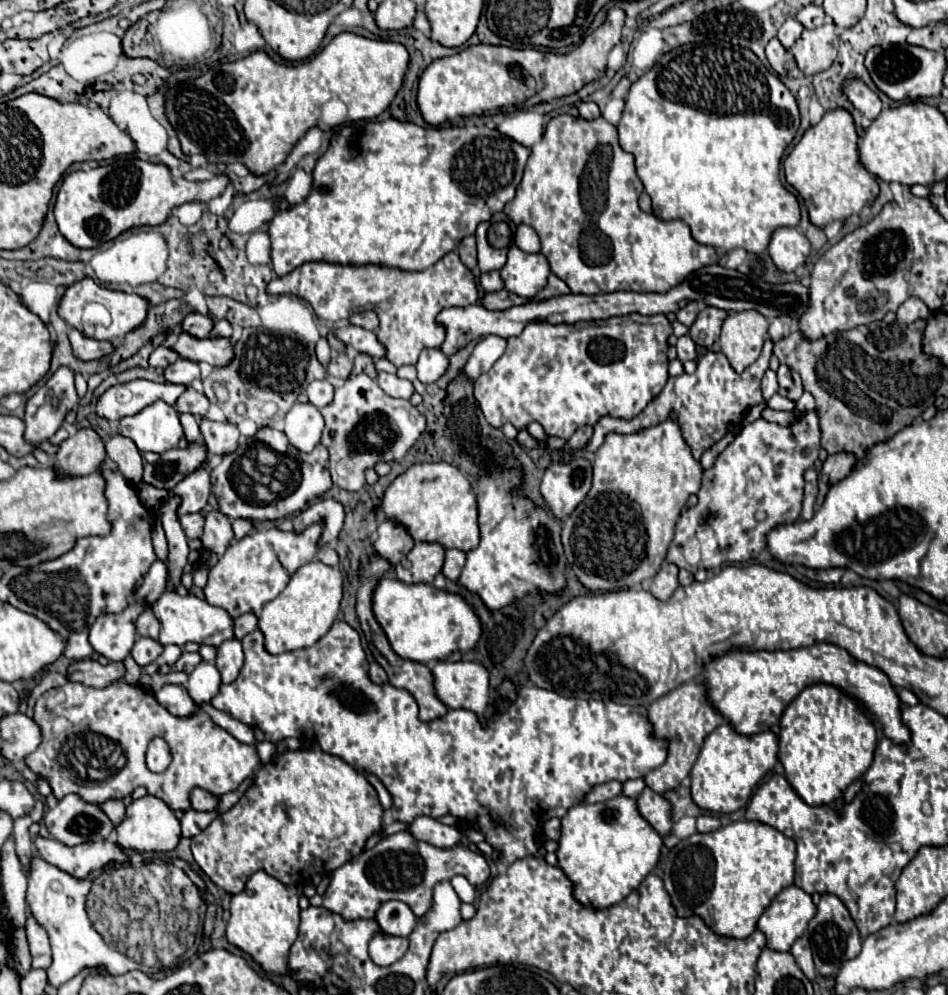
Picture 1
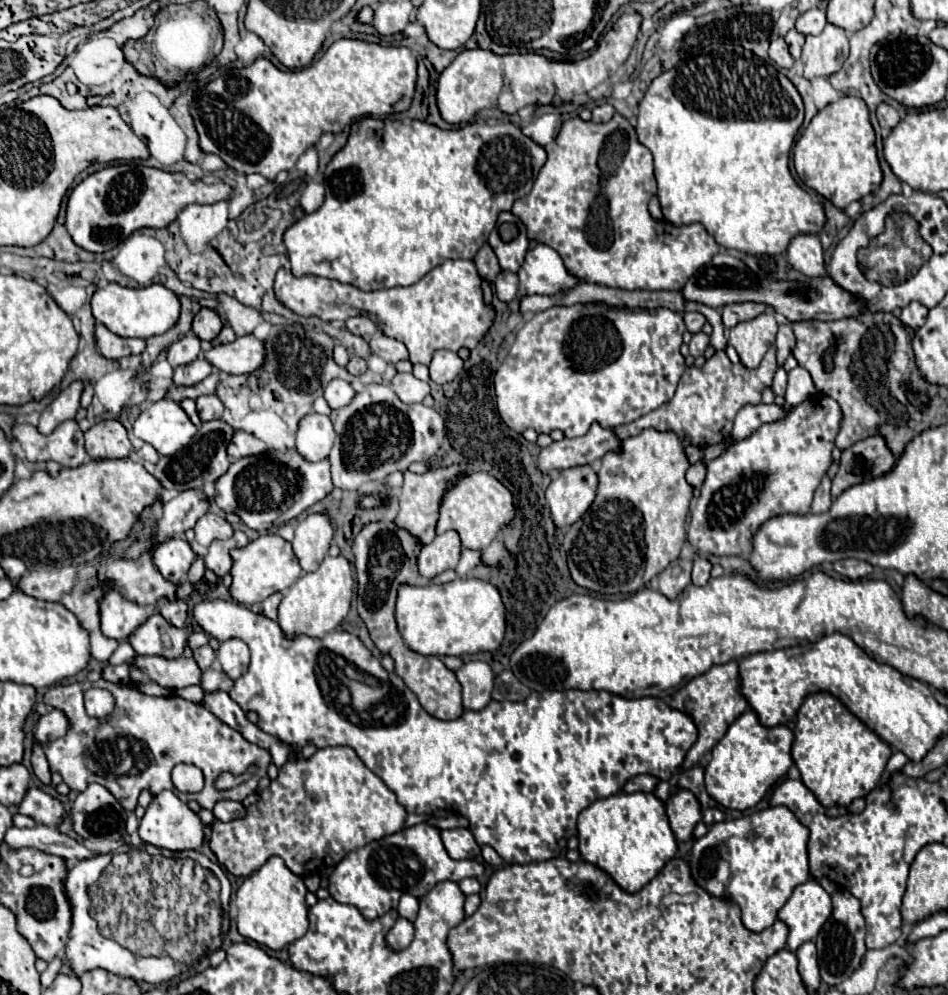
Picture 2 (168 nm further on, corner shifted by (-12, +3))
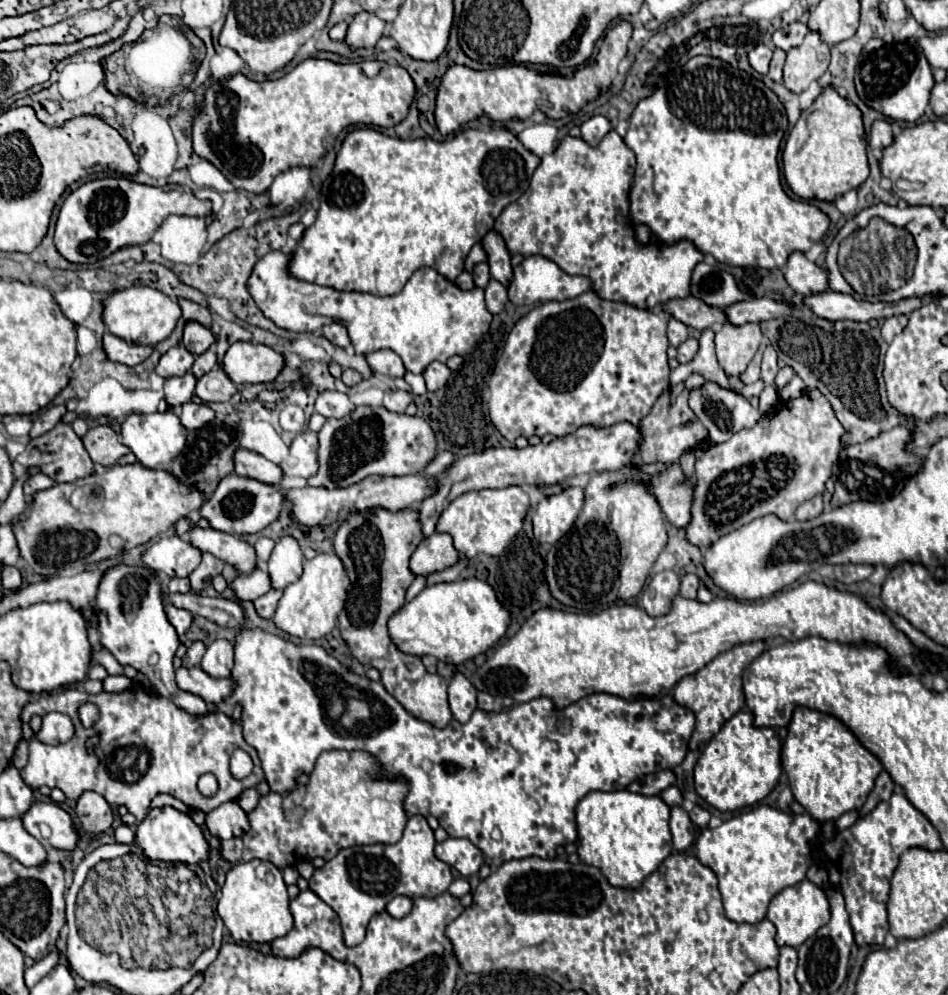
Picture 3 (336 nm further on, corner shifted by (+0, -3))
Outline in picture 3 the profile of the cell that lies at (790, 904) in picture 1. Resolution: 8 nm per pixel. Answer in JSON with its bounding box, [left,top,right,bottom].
[767,880,829,946]

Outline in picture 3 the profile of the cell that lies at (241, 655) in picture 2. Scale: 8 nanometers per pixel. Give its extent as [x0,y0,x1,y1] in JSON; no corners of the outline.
[201,640,233,678]

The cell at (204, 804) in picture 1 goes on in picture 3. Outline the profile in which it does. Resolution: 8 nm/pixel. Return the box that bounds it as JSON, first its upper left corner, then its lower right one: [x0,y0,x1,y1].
[205,802,249,840]

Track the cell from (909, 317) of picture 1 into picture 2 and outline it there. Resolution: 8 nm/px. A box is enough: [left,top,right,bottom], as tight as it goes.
[901,300,929,328]

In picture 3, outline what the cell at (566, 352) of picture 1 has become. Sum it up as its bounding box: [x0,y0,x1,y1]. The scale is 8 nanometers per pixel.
[489,290,669,442]

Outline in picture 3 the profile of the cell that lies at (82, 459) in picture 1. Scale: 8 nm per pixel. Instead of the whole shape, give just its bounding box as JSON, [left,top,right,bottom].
[83,426,129,466]

